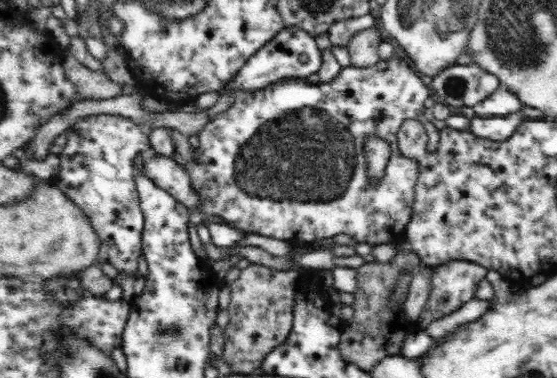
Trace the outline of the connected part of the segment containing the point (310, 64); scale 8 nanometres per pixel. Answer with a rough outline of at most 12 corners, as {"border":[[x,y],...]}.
{"border":[[284,27],[217,89],[220,96],[306,79],[321,69],[315,38]]}

